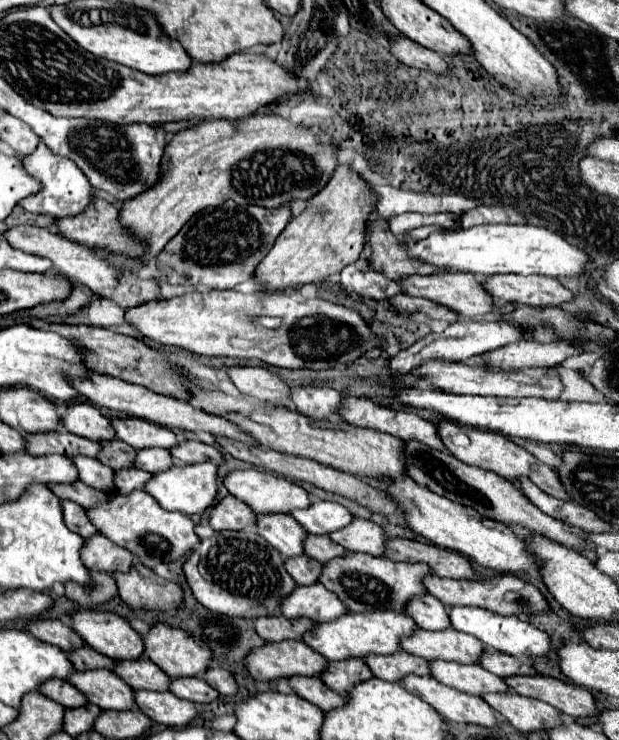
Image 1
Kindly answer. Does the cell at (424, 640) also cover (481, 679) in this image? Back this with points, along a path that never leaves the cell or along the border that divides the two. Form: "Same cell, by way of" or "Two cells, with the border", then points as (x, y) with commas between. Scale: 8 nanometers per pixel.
Two cells, with the border (429, 662), (435, 660), (442, 660), (453, 661), (454, 663), (461, 663), (464, 665), (479, 664)

